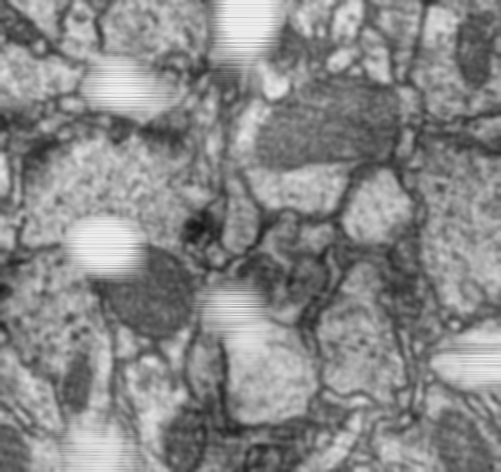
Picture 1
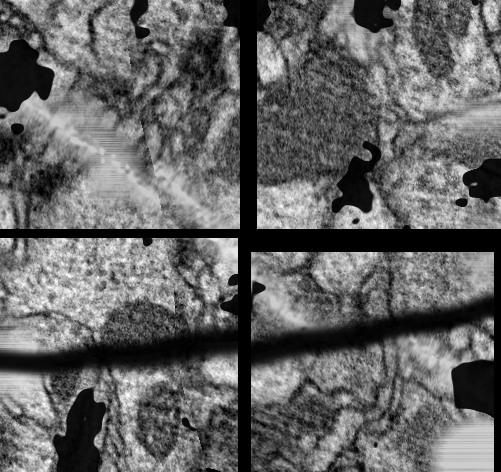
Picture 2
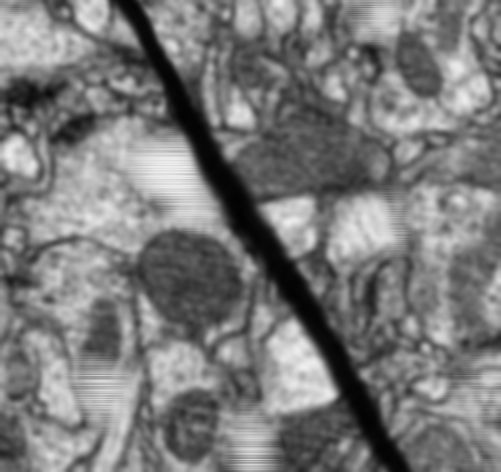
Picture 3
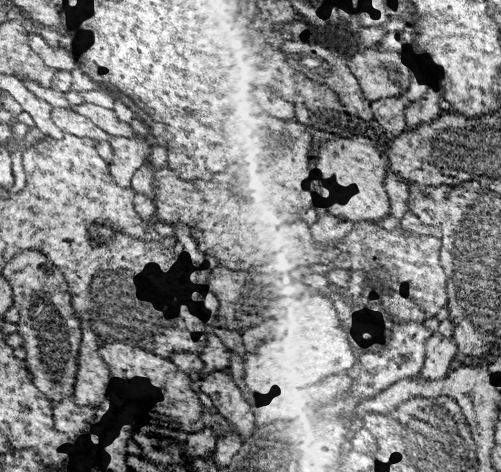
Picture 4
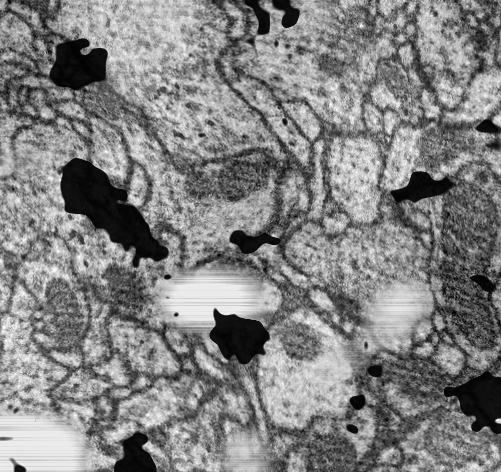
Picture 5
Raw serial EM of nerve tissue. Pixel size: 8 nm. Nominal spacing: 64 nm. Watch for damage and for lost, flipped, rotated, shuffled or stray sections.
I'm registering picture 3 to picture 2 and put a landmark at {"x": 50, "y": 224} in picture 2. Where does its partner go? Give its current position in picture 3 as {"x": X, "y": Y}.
{"x": 78, "y": 167}

